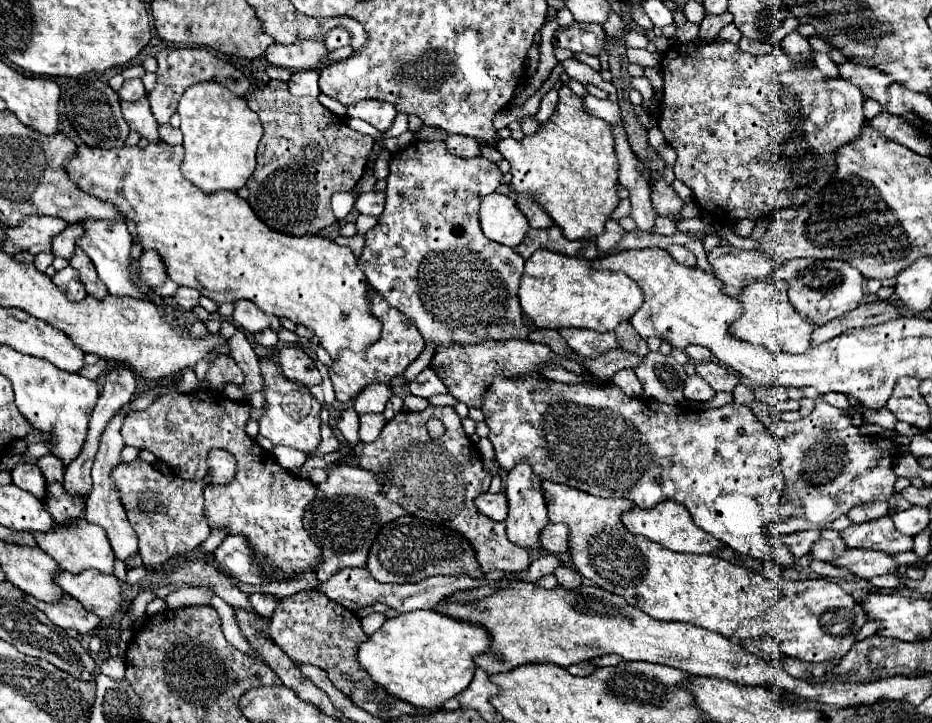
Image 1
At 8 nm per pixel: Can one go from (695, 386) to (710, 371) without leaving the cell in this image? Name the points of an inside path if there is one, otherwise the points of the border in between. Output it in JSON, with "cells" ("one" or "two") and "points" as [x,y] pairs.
{"cells":"two","points":[[696,374],[700,376],[702,380],[705,380],[709,384],[709,387],[712,387],[712,390],[714,390],[714,392],[717,393]]}

